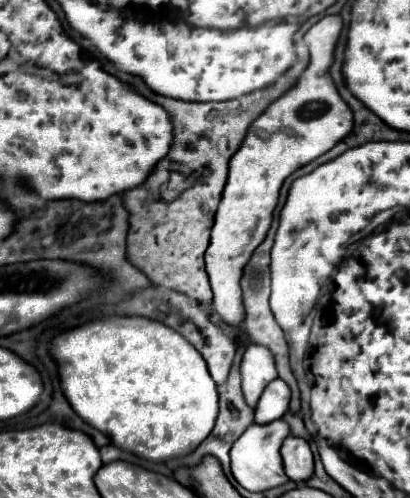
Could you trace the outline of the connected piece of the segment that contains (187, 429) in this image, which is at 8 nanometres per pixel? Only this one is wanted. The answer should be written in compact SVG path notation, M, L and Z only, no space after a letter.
M113 316L113 318L107 318L107 320L101 320L101 322L89 322L89 324L83 324L75 330L69 330L61 336L57 336L51 344L51 354L55 356L57 364L59 364L59 374L61 374L61 386L63 386L63 392L69 400L69 404L73 406L73 410L87 422L91 424L93 428L97 428L99 432L103 432L111 444L115 444L117 448L123 448L139 458L145 458L145 460L151 460L151 462L167 462L171 458L181 458L181 456L187 456L191 454L213 430L213 424L215 424L215 418L217 418L217 412L219 412L219 406L217 406L217 384L213 382L209 370L207 370L207 364L203 362L201 354L181 336L177 334L175 330L163 326L161 322L153 322L153 320L147 320L147 318L137 318L137 316Z

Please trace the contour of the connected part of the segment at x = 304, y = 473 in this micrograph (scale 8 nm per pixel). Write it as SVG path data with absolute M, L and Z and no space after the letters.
M289 434L281 446L281 456L285 474L293 482L303 482L313 474L313 454L305 438Z

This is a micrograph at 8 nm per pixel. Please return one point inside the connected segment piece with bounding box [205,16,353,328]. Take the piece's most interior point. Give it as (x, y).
(311, 118)

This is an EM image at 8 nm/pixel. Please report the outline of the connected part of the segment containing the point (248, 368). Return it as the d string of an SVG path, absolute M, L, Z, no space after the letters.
M249 346L243 354L241 362L241 378L243 378L243 394L249 408L255 408L265 386L277 378L275 360L271 352L263 346Z

